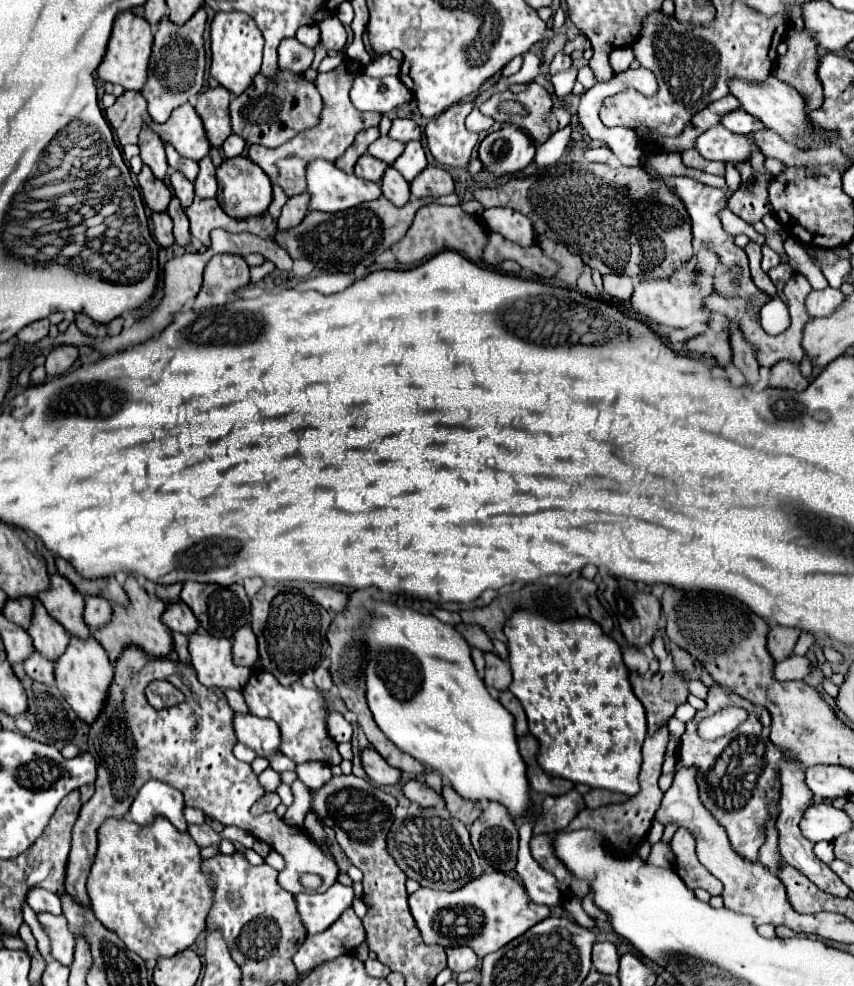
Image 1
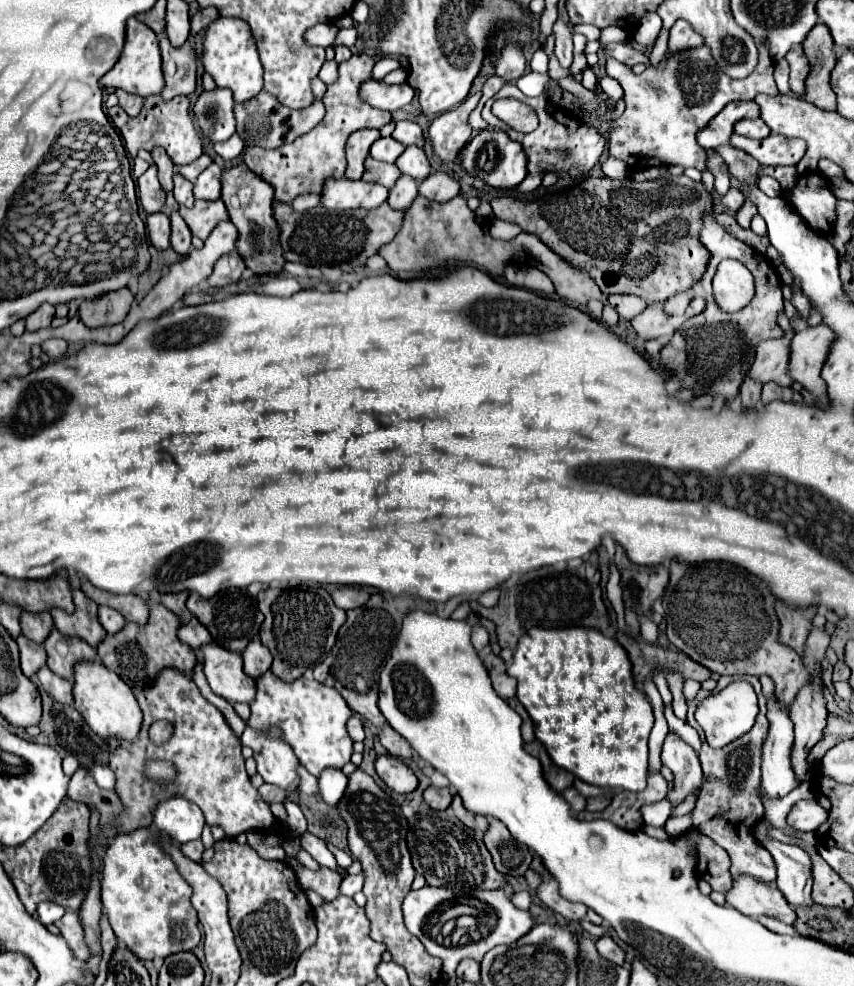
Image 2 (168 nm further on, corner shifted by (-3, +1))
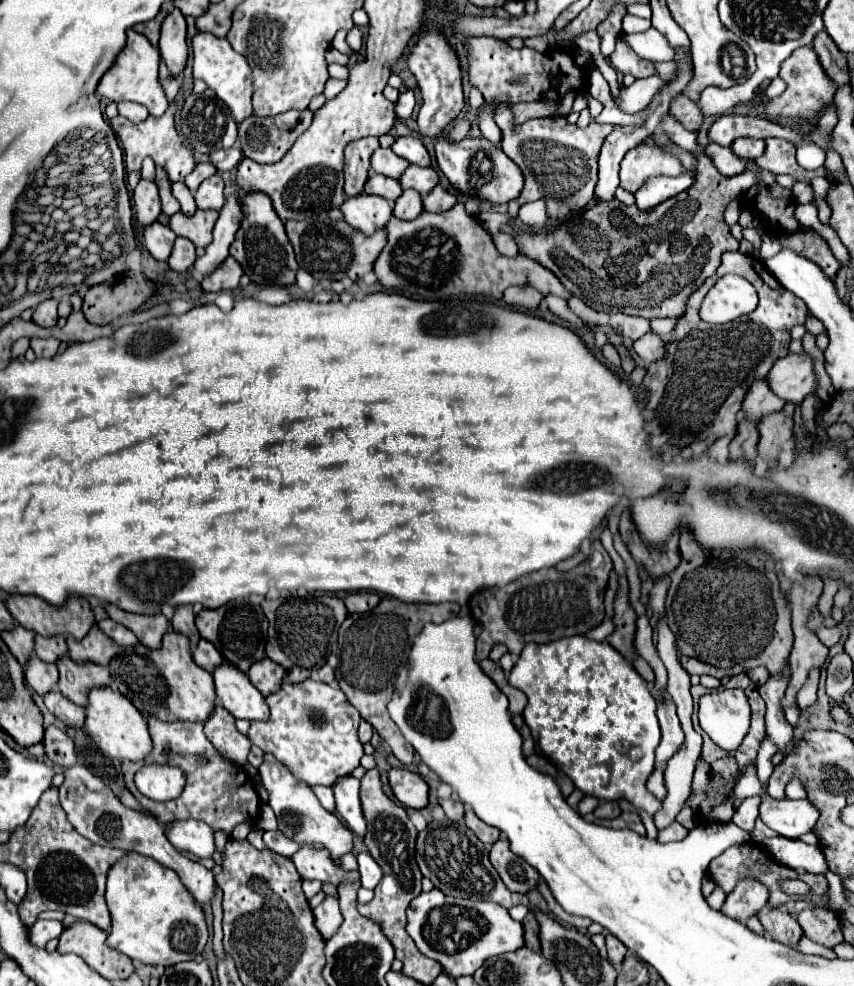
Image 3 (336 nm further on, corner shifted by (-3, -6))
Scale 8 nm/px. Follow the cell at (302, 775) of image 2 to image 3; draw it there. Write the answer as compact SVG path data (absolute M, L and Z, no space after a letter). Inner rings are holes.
M312 787L312 791L316 793L316 797L320 799L322 807L336 813L336 803L334 803L334 793L332 793L332 787Z

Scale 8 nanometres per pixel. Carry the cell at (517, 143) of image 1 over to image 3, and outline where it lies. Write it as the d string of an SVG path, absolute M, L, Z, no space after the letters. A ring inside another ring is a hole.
M440 137L436 143L436 159L440 171L464 195L486 199L490 203L510 203L522 191L524 177L520 169L514 161L510 161L510 157L506 157L506 153L502 153L500 147L492 145L484 137L466 137L462 141L448 141L446 137Z

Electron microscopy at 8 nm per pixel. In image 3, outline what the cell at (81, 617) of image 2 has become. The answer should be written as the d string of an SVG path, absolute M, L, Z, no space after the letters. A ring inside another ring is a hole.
M96 625L90 629L90 633L82 639L66 639L68 649L70 649L70 657L76 663L86 663L86 661L96 661L98 665L108 665L112 661L112 657L120 651L120 647L110 641L110 637L106 637Z

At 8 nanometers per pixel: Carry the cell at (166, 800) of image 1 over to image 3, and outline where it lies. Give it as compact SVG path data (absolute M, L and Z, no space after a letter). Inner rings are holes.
M196 819L174 821L168 831L168 841L178 851L188 851L196 857L212 857L216 851L214 829L210 829L210 825L206 825L204 821Z

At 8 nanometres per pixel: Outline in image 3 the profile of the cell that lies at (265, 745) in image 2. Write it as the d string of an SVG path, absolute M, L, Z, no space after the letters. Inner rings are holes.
M266 755L264 763L260 765L258 771L262 777L262 785L268 791L268 805L276 813L278 831L288 839L294 839L296 843L322 845L324 849L330 851L330 859L336 865L340 865L342 855L352 851L352 839L354 839L352 831L334 813L322 809L318 797L312 793L312 789L304 781L298 781L280 761L274 761L274 757Z

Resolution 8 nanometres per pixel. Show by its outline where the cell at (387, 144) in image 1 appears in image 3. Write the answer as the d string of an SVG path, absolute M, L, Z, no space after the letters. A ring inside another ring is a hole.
M378 149L374 155L372 155L372 169L376 173L382 173L386 177L392 177L392 179L400 179L402 173L406 171L408 167L408 161L406 159L400 159L392 149Z

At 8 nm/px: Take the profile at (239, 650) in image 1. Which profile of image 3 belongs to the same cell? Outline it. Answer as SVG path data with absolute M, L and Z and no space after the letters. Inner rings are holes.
M262 659L262 661L254 663L254 665L250 667L250 671L248 671L248 677L250 677L252 685L254 685L264 697L268 697L270 693L276 693L276 691L280 689L284 675L286 675L286 671L284 671L278 663L274 663L274 661L270 661L270 659Z

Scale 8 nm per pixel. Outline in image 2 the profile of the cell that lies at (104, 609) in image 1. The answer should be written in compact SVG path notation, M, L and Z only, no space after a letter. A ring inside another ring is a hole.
M100 606L98 608L98 620L100 620L100 624L104 626L104 630L108 634L116 634L126 624L122 614L118 610L110 608L110 606Z

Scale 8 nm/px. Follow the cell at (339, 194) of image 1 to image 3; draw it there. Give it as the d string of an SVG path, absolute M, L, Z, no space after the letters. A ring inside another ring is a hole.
M366 193L358 197L348 197L340 209L346 217L346 223L366 235L384 229L388 219L392 217L392 205L386 199Z

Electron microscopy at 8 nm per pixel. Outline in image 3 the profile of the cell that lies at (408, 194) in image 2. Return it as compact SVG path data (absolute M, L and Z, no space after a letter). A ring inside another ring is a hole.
M406 189L406 191L402 193L402 197L394 203L394 217L404 219L404 221L416 219L422 211L424 211L422 197L420 197L414 189Z

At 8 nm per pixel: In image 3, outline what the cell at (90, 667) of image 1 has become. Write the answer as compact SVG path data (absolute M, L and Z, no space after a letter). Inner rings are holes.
M98 687L90 691L84 731L94 739L94 743L102 749L102 753L120 761L140 761L152 749L146 719L138 713L138 709L134 709L130 701L126 701L126 697L122 697L118 691L110 687Z

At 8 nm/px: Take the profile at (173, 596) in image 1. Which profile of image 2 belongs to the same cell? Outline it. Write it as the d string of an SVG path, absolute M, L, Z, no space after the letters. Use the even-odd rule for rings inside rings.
M178 592L178 594L162 594L160 596L160 602L168 608L168 610L172 610L182 622L188 622L190 618L192 618L192 614L190 614L190 610L186 608L186 598L188 598L188 594L190 592Z

